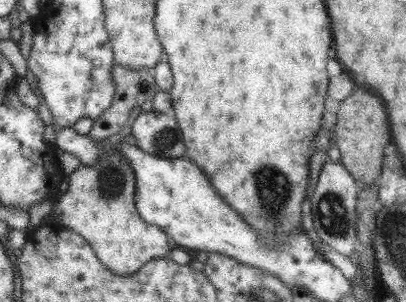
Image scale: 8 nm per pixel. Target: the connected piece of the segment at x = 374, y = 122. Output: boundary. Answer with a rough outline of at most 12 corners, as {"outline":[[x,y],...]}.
{"outline":[[354,88],[334,102],[339,163],[360,188],[381,173],[384,106]]}

